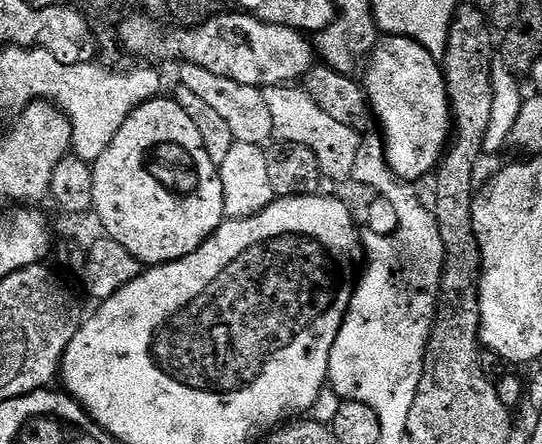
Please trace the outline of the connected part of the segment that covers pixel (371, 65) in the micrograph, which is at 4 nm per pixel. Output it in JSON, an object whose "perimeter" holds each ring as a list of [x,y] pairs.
{"perimeter":[[[384,35],[372,48],[363,73],[362,84],[384,139],[388,165],[401,181],[416,183],[419,177],[429,176],[440,164],[454,133],[441,62],[414,39]]]}

